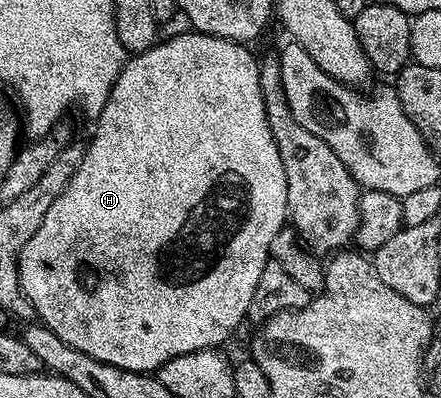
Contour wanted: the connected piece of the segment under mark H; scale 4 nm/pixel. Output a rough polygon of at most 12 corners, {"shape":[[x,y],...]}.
{"shape":[[248,45],[132,55],[17,256],[136,374],[246,321],[287,172]]}

